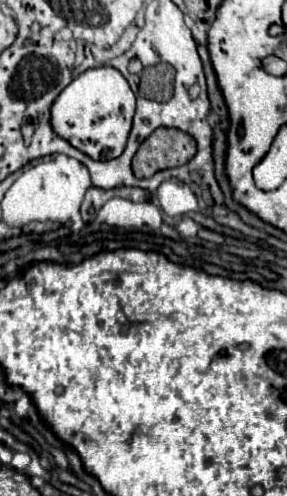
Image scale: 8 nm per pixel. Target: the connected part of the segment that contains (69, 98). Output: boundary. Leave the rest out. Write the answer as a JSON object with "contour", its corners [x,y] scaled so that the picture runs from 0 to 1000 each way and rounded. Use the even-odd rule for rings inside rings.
{"contour":[[[331,135],[268,151],[178,216],[185,264],[317,321],[401,321],[429,308],[470,228],[470,192],[401,135]]]}

